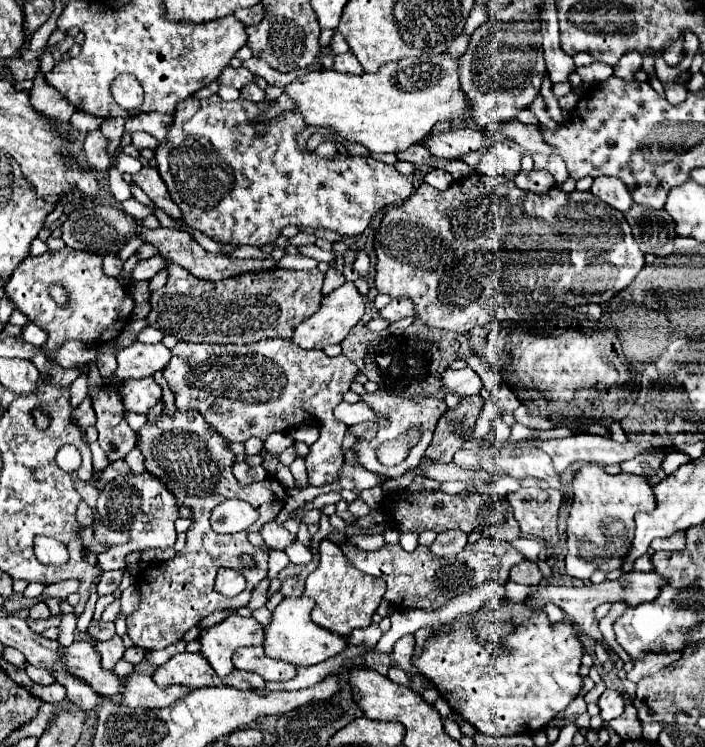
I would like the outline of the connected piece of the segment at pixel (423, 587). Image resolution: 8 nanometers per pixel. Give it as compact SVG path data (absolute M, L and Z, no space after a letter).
M481 537L475 543L467 543L465 549L455 559L437 557L429 551L429 547L423 545L419 545L413 553L407 553L399 543L397 545L385 543L377 551L361 551L359 547L347 541L341 543L339 547L353 567L367 575L383 579L387 585L385 599L395 607L403 609L439 609L447 601L451 601L451 597L471 587L477 587L489 579L505 583L509 579L509 569L525 559L507 541L493 537Z

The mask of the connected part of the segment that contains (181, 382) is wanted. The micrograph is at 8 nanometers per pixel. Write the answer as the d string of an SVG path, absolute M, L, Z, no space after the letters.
M263 339L263 341L257 341L257 343L249 343L249 345L207 345L207 343L183 343L179 341L173 349L171 349L171 361L169 365L165 367L165 379L175 395L175 401L177 401L177 409L179 411L185 411L185 409L197 409L205 419L207 423L211 423L217 433L221 433L227 441L245 441L249 437L259 437L259 439L267 439L267 435L271 435L273 431L287 431L291 429L293 425L297 423L303 423L311 417L311 421L319 423L319 439L310 446L310 452L305 457L307 473L309 473L309 485L325 485L325 483L333 483L339 479L339 471L341 471L341 465L343 465L343 451L341 451L341 443L343 443L343 435L347 431L347 427L343 423L339 423L335 417L333 417L333 409L335 405L339 405L343 399L341 395L345 391L349 391L349 385L355 377L359 369L345 357L345 355L337 355L337 357L327 357L323 351L305 351L305 349L299 349L297 345L293 345L289 339Z

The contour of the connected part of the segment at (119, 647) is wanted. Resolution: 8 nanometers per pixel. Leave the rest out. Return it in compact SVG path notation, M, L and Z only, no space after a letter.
M115 635L113 639L109 641L101 641L101 643L95 643L95 649L97 653L101 655L101 665L103 669L113 669L113 665L123 657L125 653L125 647L123 647L123 641L119 635Z

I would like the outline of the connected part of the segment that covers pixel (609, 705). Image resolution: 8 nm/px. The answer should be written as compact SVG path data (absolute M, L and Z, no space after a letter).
M605 689L601 699L599 699L599 709L601 709L603 721L611 721L611 719L619 717L625 709L623 693L617 691L617 689Z

